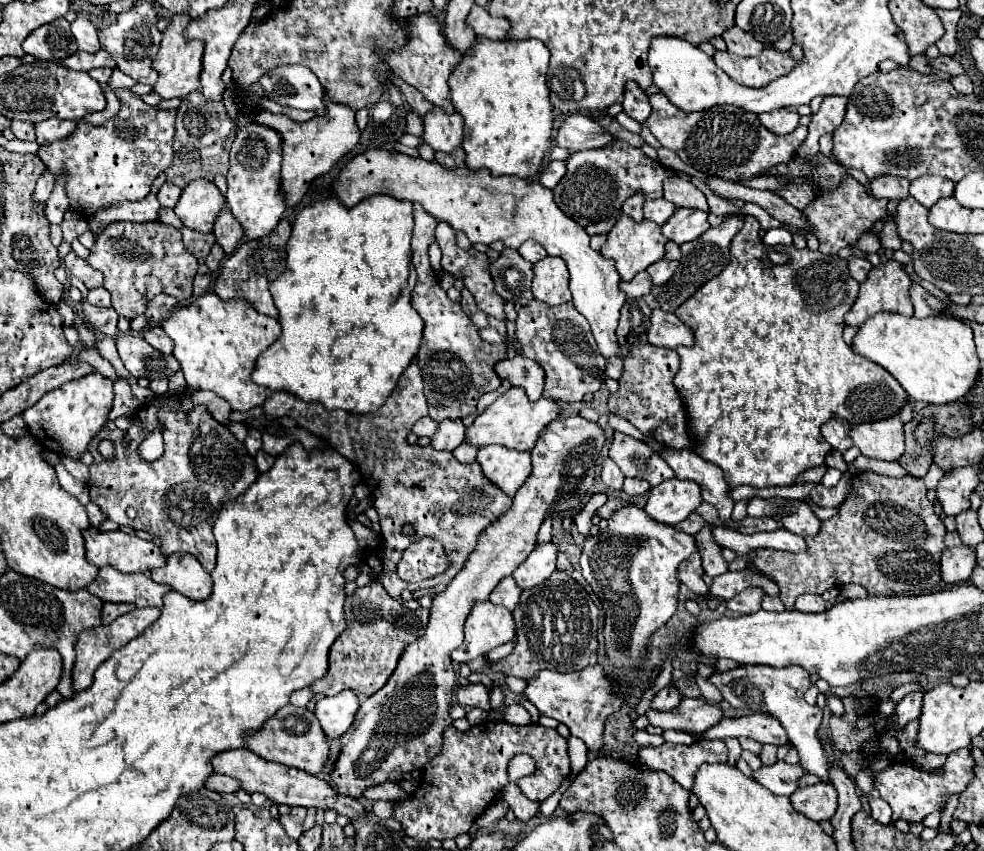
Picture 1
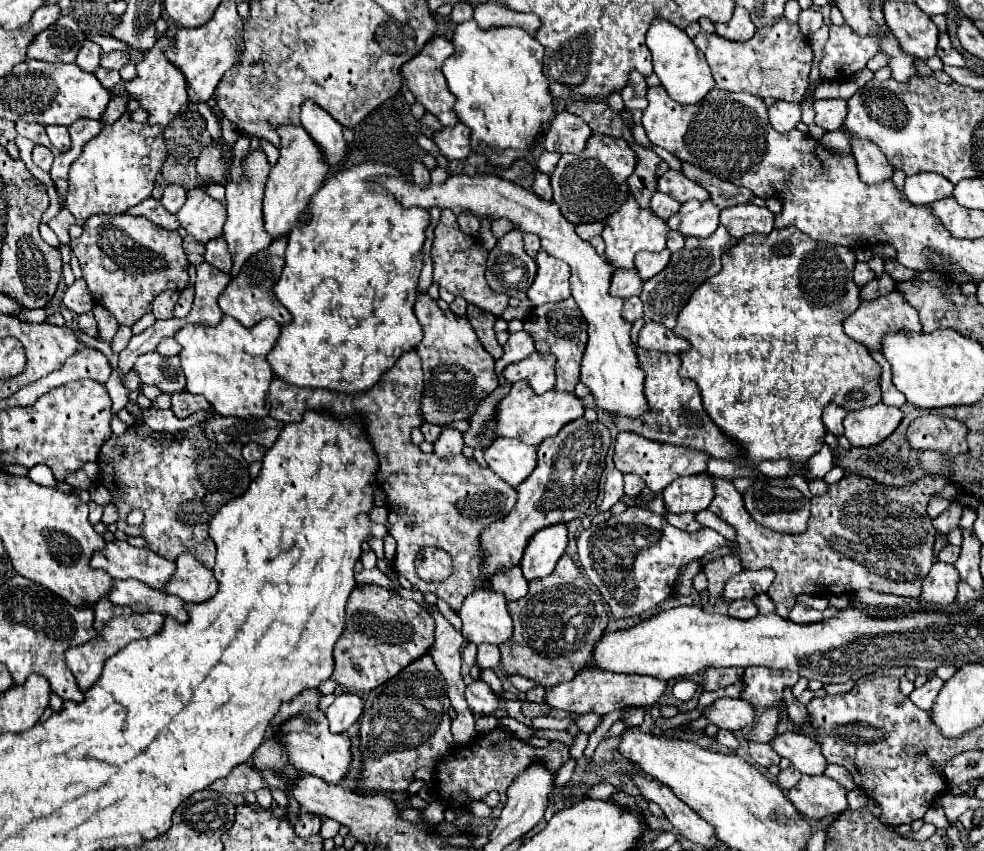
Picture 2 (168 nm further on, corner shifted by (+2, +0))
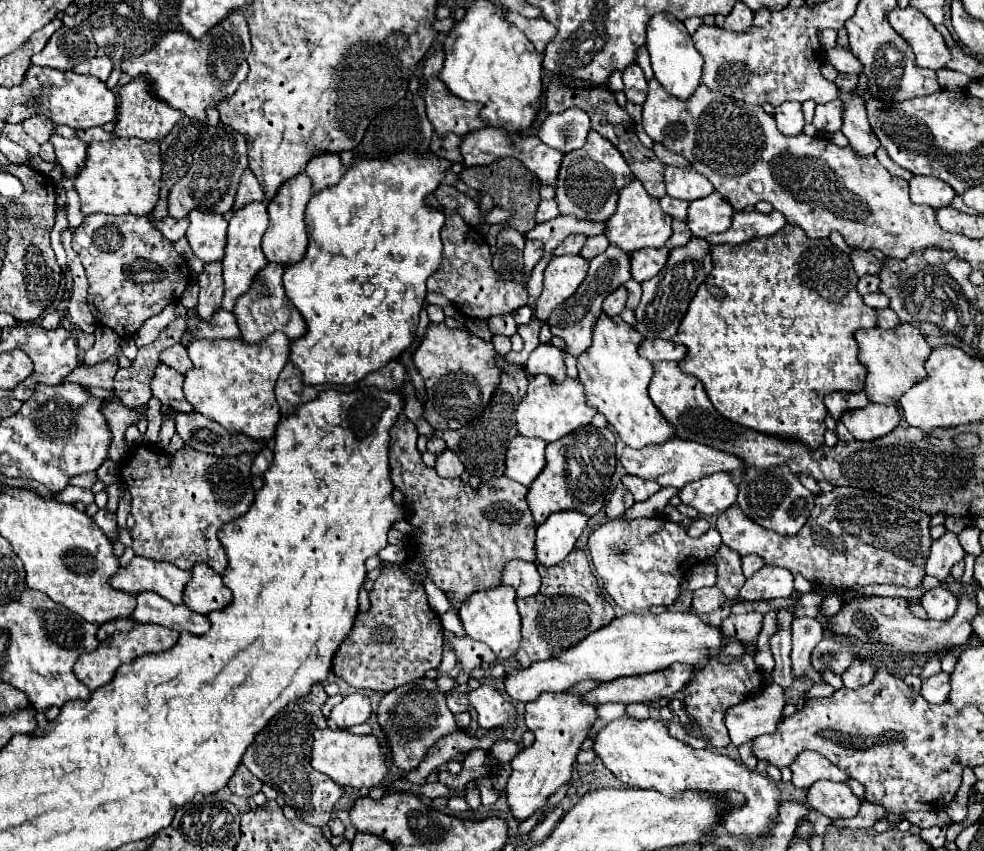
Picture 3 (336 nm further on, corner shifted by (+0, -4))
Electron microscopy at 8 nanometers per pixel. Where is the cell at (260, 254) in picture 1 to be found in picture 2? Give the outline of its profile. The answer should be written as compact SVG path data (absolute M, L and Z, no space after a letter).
M276 237L268 249L252 255L244 265L242 271L230 281L230 285L224 289L224 293L218 297L218 305L224 313L232 315L234 319L238 319L244 327L252 327L254 323L258 323L260 319L272 317L274 321L288 323L292 317L290 313L282 307L282 303L274 297L272 287L278 281L282 267L284 267L284 249L286 249L286 237Z

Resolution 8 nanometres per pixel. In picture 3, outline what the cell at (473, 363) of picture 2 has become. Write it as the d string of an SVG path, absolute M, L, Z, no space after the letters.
M444 323L428 325L420 347L412 355L418 373L424 377L424 417L434 429L460 429L482 413L500 385L502 367L496 363L496 349L470 331L450 329Z

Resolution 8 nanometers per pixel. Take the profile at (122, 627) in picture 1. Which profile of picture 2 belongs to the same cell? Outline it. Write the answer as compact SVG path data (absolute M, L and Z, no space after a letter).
M132 613L132 615L120 615L120 617L114 617L112 621L108 621L108 625L104 625L102 631L98 631L98 635L84 643L84 645L78 645L78 647L72 647L68 649L66 653L66 665L70 667L70 671L74 673L76 677L76 683L82 691L90 689L94 685L94 681L100 677L100 671L102 671L102 665L108 657L112 657L114 653L118 653L120 649L124 649L130 641L134 639L142 639L142 637L150 637L152 633L158 633L160 627L164 623L164 615L160 613Z

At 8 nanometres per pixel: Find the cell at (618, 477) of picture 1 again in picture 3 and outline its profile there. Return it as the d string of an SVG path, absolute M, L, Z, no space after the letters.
M618 483L616 491L612 493L612 497L610 497L608 505L606 505L606 515L608 515L610 519L618 519L618 517L622 517L624 511L630 509L632 505L634 505L632 493L630 493L622 483Z

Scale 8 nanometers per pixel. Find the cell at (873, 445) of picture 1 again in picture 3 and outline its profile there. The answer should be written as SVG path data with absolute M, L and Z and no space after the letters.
M870 403L864 409L854 409L842 413L840 421L848 427L848 431L860 441L878 439L890 431L894 431L900 423L898 407L894 405L878 405Z

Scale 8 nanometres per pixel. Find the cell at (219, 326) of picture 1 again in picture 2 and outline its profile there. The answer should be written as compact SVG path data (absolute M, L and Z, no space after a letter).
M224 315L220 325L184 325L174 339L182 345L180 361L186 375L186 391L204 395L218 415L232 417L264 417L268 415L268 385L272 369L266 361L268 351L280 337L280 325L262 319L254 327L244 327L234 317Z

